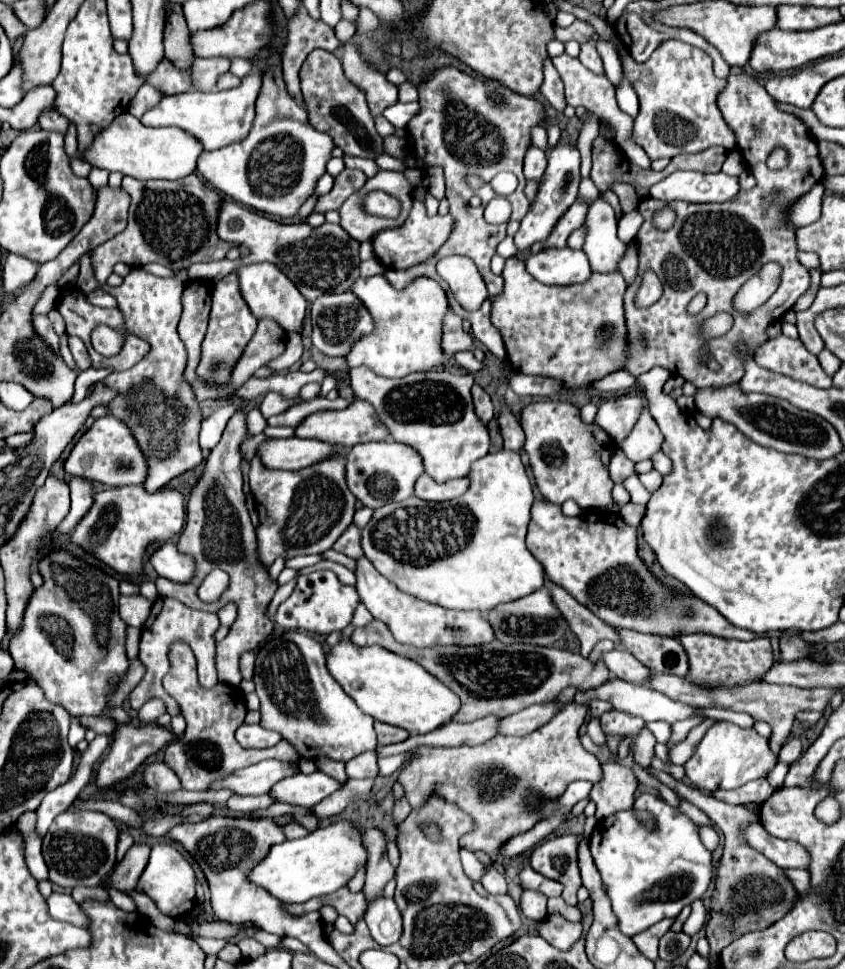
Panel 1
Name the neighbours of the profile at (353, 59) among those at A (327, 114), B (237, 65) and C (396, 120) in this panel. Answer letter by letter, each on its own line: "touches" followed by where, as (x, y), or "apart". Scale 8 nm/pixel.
A: touches (355, 86)
B: apart
C: touches (389, 106)

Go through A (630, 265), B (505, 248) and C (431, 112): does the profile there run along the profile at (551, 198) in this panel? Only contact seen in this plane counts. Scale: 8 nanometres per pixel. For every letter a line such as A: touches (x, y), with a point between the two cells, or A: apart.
A: apart
B: touches (515, 244)
C: touches (526, 213)

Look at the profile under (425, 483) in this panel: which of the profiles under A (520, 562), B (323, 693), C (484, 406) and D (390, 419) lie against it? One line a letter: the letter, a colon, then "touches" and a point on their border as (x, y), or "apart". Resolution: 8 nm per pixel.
A: touches (445, 500)
B: apart
C: apart
D: touches (445, 480)

